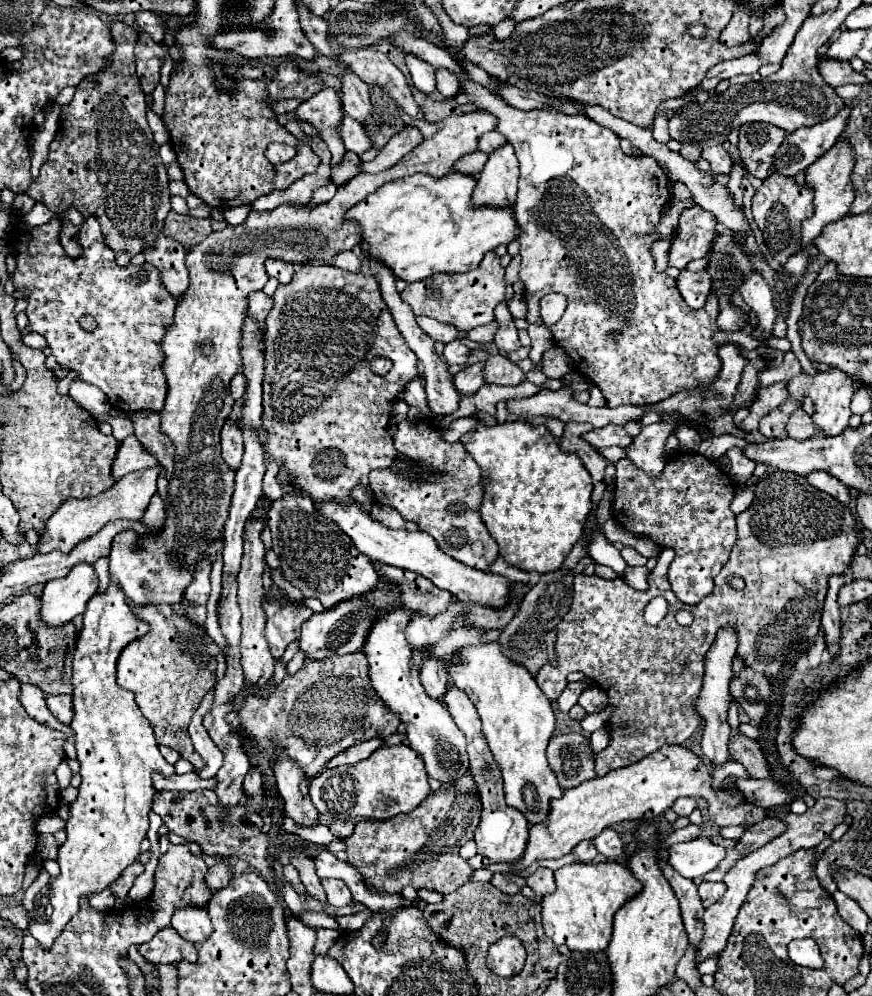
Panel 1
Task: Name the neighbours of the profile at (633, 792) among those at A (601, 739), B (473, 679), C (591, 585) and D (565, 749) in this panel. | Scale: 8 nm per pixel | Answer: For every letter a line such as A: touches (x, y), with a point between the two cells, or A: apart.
A: apart
B: touches (549, 809)
C: touches (639, 759)
D: touches (580, 783)

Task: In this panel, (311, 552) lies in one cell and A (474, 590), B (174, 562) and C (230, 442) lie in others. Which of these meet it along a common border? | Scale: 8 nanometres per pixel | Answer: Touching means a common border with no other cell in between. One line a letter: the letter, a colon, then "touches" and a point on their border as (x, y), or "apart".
A: touches (339, 527)
B: apart
C: apart

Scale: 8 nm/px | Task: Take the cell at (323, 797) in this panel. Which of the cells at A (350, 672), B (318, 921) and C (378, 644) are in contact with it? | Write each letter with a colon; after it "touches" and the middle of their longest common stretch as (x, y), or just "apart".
A: touches (317, 774)
B: apart
C: touches (421, 757)

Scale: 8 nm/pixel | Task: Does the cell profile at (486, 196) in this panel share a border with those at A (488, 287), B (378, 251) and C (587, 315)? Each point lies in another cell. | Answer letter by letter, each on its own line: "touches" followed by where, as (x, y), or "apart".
A: apart
B: touches (484, 206)
C: touches (518, 169)

